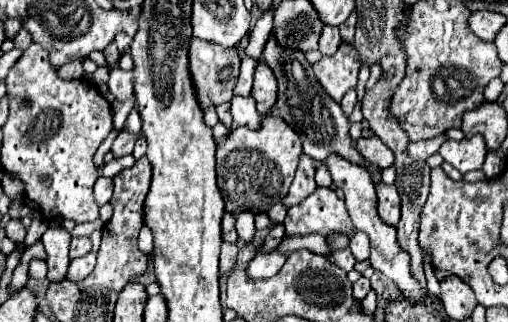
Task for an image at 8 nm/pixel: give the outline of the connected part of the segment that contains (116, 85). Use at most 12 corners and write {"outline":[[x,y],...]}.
{"outline":[[132,70],[110,72],[108,88],[118,100],[132,96]]}

